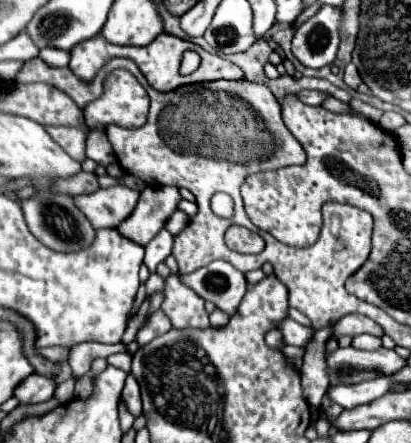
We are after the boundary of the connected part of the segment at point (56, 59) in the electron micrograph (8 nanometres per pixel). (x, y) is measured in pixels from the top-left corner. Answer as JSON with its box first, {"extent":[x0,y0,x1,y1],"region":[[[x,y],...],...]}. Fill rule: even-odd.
{"extent":[39,49,69,67],"region":[[[43,49],[39,57],[53,67],[65,67],[69,63],[69,53],[63,53],[63,49]]]}

